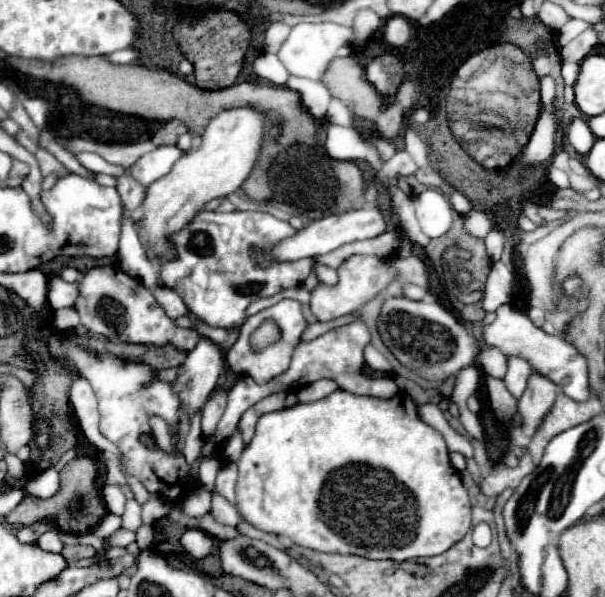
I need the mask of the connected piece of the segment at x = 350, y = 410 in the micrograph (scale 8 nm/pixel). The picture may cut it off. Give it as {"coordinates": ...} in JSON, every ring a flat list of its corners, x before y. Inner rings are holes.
{"coordinates":[[336,390,330,396,310,402,310,404,296,404,292,408,282,408,280,412,268,412,260,416,256,424,256,434,252,442,244,448,238,460,236,508,240,516,252,526,276,536,290,538,298,546,312,548,318,552,356,554,364,558,396,560,396,562,418,558,418,556,436,556,436,554,446,552,452,544,462,540,464,534,470,530,470,510,472,510,468,492,460,480,460,474,448,460,448,448,442,434,420,420,418,406,414,404,410,394,398,392,396,396,384,400,384,398,372,398,372,396,356,396,346,390]]}

